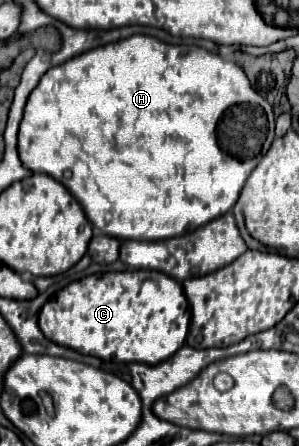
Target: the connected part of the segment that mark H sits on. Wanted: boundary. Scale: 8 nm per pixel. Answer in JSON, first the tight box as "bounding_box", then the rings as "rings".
{"bounding_box":[18,34,276,240],"rings":[[[136,34],[74,56],[72,60],[50,68],[50,72],[42,76],[24,108],[24,118],[18,132],[18,154],[22,166],[26,166],[28,170],[50,174],[60,184],[64,184],[74,194],[74,198],[78,198],[92,226],[96,226],[104,234],[122,240],[164,240],[192,232],[194,228],[226,214],[236,204],[246,178],[262,160],[264,152],[268,152],[274,140],[274,120],[276,118],[272,106],[250,86],[250,80],[238,64],[222,60],[218,54],[212,54],[200,46],[174,46],[152,36]]]}

